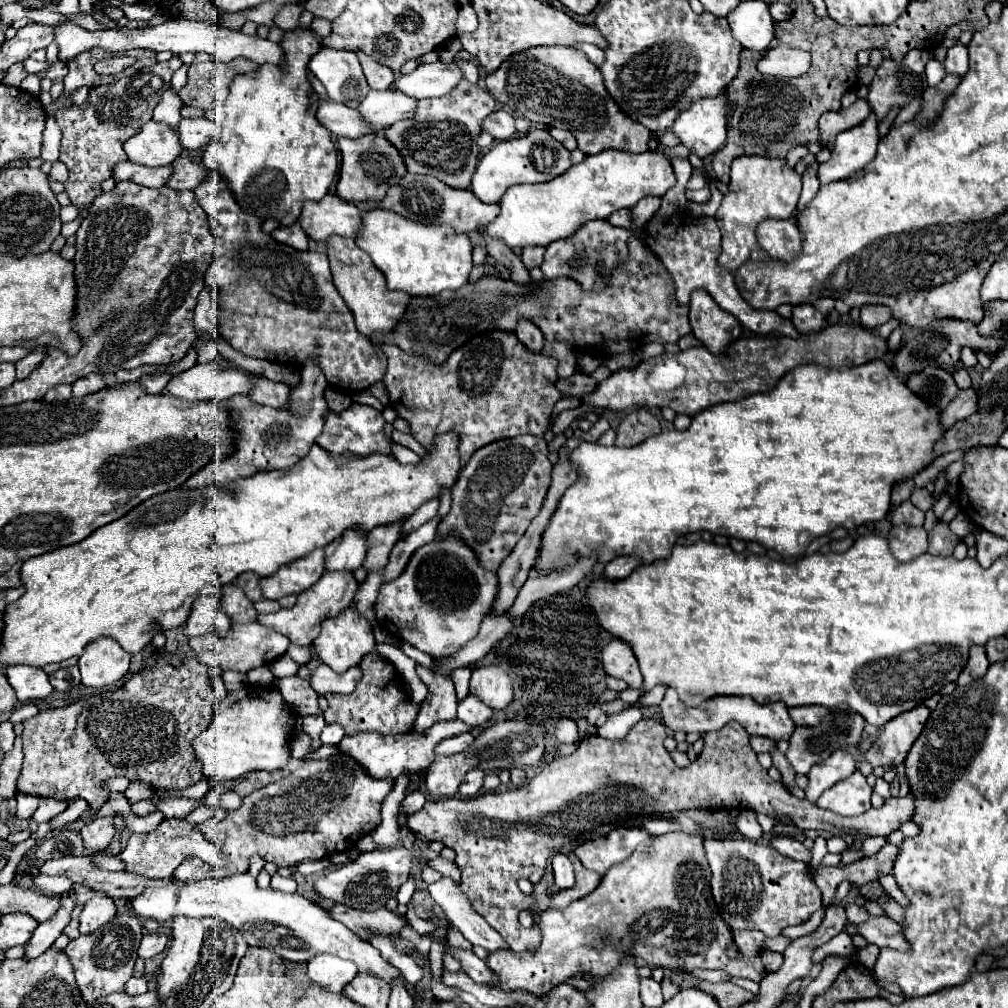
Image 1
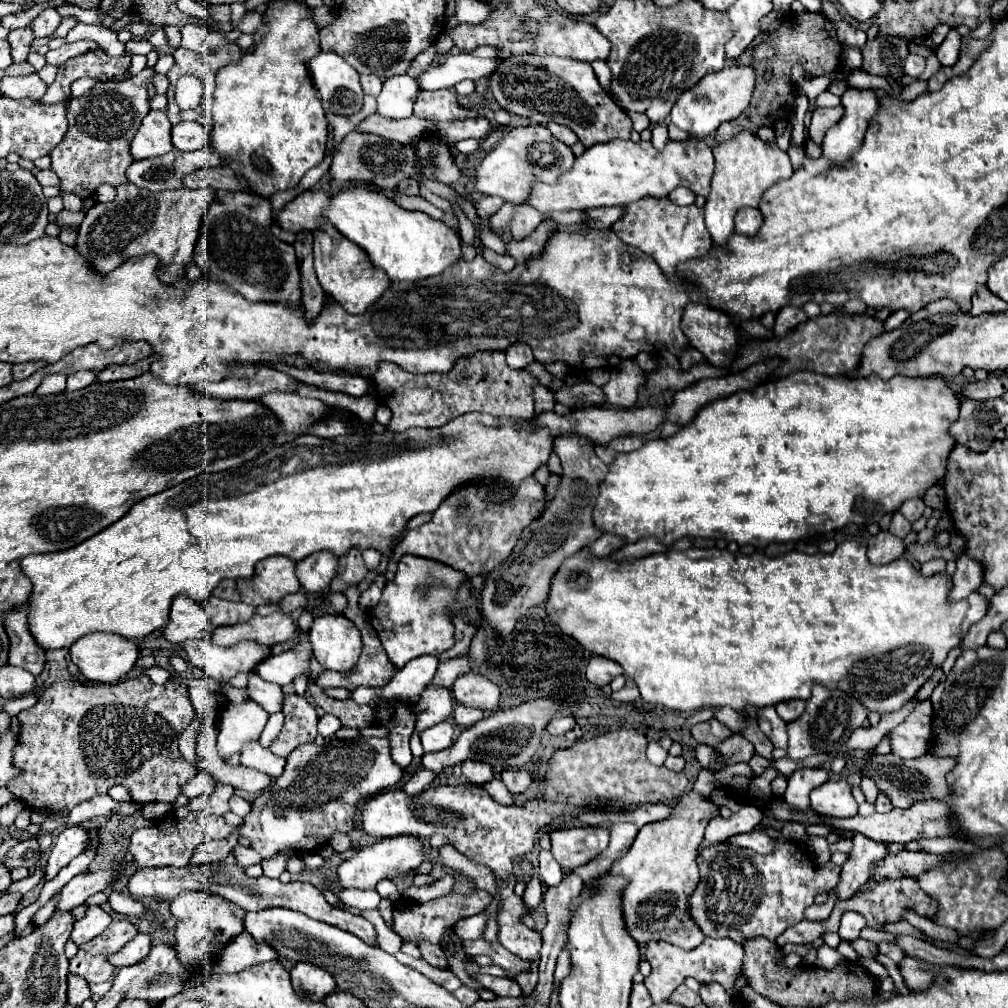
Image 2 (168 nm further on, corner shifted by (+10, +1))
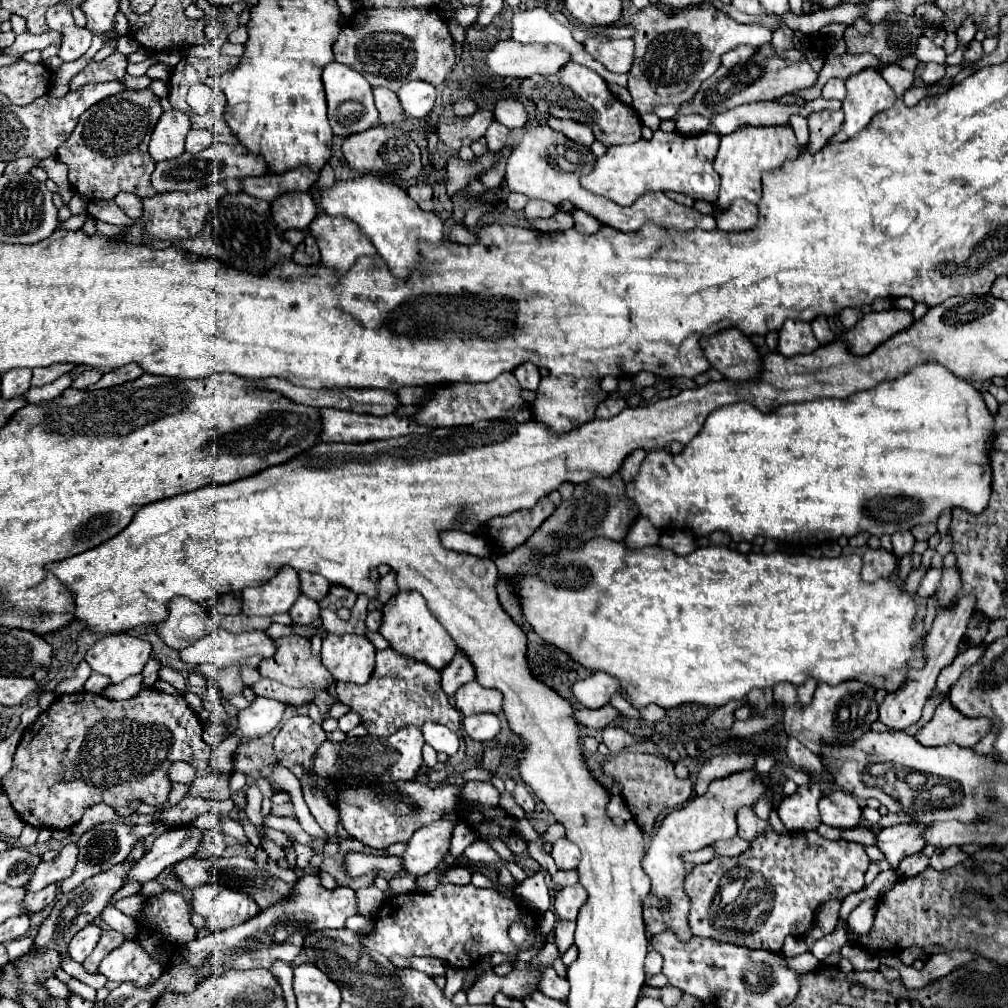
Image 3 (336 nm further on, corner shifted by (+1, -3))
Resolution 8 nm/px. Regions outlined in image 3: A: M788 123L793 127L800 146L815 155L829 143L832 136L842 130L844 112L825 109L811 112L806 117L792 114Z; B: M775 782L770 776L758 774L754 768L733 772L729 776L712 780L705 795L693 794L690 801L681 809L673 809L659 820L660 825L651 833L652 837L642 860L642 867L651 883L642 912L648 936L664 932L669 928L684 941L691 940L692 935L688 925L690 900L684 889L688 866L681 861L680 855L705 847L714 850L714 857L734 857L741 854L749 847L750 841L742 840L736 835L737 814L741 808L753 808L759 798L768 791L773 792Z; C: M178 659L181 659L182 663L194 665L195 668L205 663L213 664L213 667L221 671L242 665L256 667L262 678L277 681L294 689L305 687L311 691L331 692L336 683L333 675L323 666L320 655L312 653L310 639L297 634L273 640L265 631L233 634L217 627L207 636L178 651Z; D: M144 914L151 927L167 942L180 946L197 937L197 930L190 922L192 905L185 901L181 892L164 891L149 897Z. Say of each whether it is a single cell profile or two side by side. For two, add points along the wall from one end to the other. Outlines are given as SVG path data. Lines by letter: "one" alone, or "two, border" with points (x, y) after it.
A: two, border (806, 117), (808, 137), (805, 147)
B: two, border (735, 836), (730, 839), (718, 839), (709, 846)
C: two, border (274, 640), (275, 650), (256, 667)
D: one

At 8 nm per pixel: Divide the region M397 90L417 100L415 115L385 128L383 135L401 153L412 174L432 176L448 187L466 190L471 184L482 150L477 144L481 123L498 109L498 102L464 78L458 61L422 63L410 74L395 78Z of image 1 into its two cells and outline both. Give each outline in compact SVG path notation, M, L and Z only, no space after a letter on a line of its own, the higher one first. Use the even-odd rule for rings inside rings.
M458 61L422 63L410 74L400 74L395 78L397 90L414 100L443 97L450 93L464 78Z
M462 78L459 85L443 97L417 100L414 117L385 128L383 135L401 153L408 172L432 176L448 187L466 190L483 153L477 144L481 123L498 107L487 90Z

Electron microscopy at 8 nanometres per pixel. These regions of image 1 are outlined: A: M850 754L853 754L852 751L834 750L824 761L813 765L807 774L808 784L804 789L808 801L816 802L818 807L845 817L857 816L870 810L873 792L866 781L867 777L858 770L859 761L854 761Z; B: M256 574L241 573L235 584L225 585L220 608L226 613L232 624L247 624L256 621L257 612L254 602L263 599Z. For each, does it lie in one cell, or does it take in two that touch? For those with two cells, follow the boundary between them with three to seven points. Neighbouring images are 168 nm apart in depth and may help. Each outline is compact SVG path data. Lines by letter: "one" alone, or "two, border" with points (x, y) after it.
A: two, border (857, 770), (854, 770), (846, 778), (827, 788), (816, 801)
B: two, border (235, 585), (244, 593), (253, 602)

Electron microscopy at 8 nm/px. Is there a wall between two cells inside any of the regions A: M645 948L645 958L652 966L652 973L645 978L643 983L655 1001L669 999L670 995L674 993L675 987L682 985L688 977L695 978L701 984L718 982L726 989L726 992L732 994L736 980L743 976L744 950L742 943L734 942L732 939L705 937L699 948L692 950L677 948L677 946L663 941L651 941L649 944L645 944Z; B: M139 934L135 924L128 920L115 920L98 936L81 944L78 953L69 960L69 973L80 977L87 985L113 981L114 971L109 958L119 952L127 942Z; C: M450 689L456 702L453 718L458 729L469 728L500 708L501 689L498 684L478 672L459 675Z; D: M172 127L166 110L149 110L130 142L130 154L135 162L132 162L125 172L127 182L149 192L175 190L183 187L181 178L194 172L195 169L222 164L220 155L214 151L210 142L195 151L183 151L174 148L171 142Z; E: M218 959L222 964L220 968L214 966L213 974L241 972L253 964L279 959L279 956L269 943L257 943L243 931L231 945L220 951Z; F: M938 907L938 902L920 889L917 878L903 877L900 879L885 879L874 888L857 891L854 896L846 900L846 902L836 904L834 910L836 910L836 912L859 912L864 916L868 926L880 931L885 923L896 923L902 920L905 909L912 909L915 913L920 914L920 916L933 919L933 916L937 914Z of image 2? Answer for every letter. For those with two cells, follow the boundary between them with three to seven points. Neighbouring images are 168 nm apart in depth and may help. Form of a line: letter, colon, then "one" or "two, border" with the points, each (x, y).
A: one
B: one
C: two, border (456, 702), (477, 707), (485, 714)
D: two, border (173, 148), (162, 155), (135, 161)
E: one
F: one

